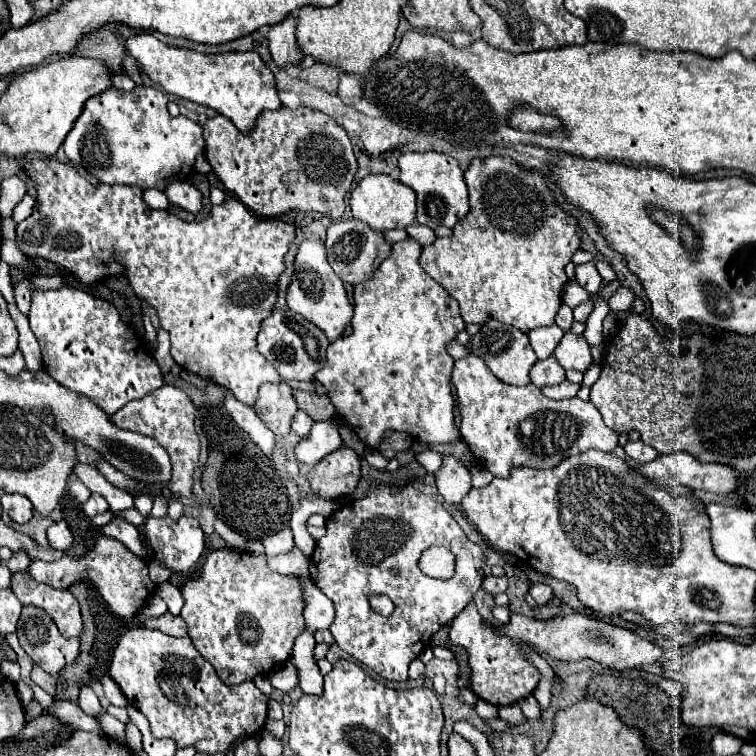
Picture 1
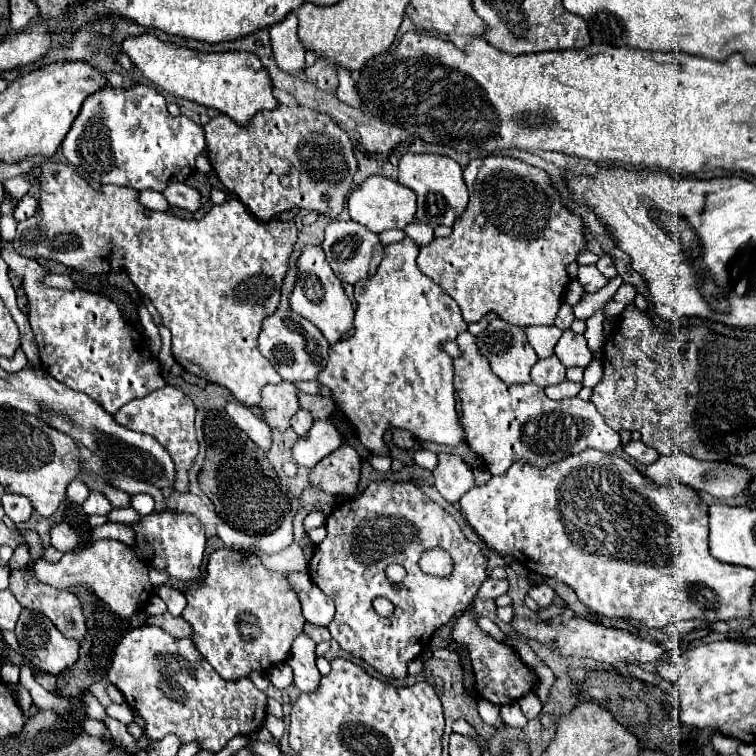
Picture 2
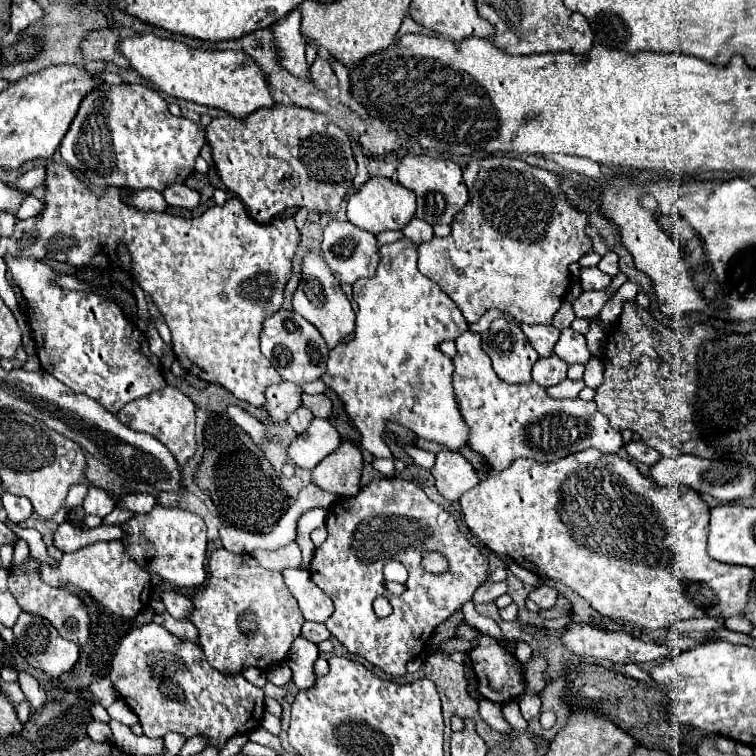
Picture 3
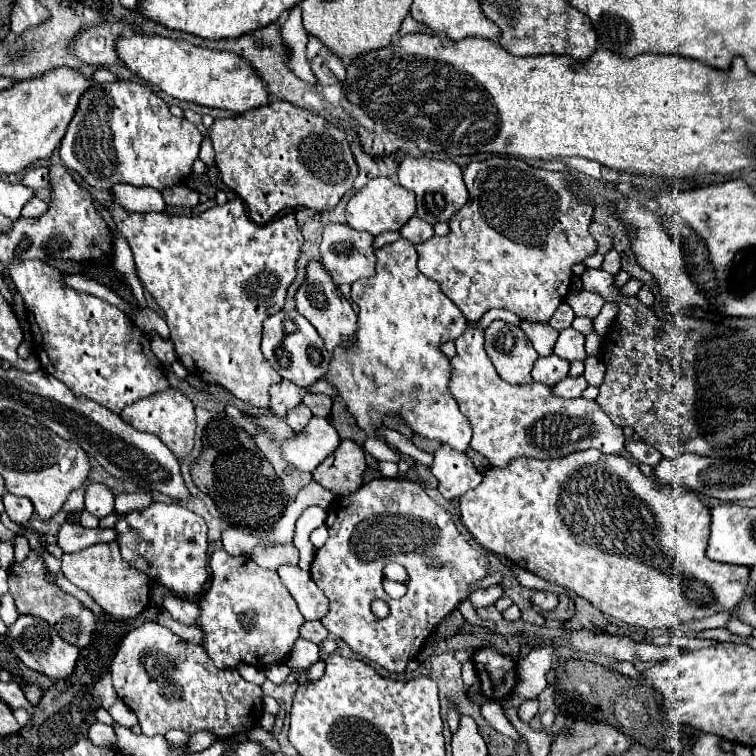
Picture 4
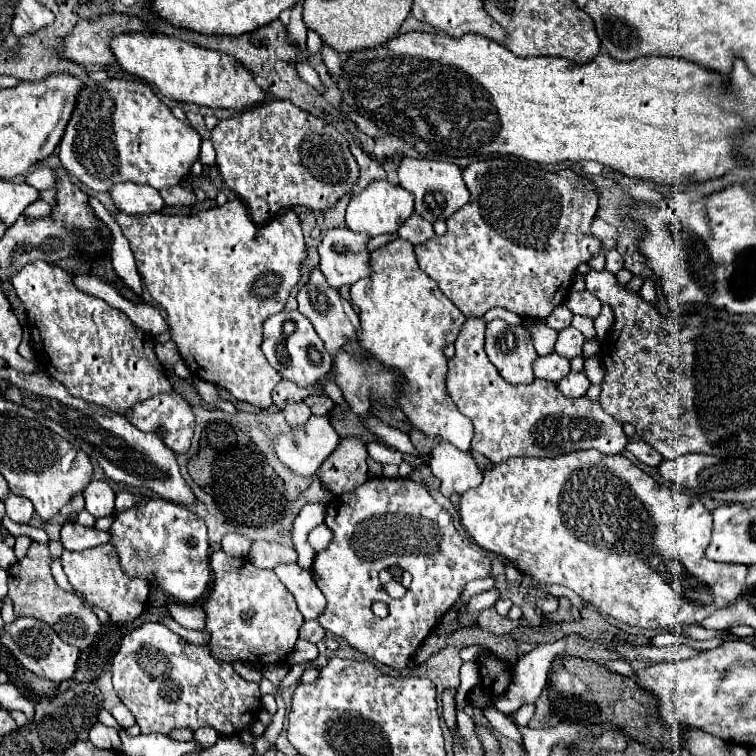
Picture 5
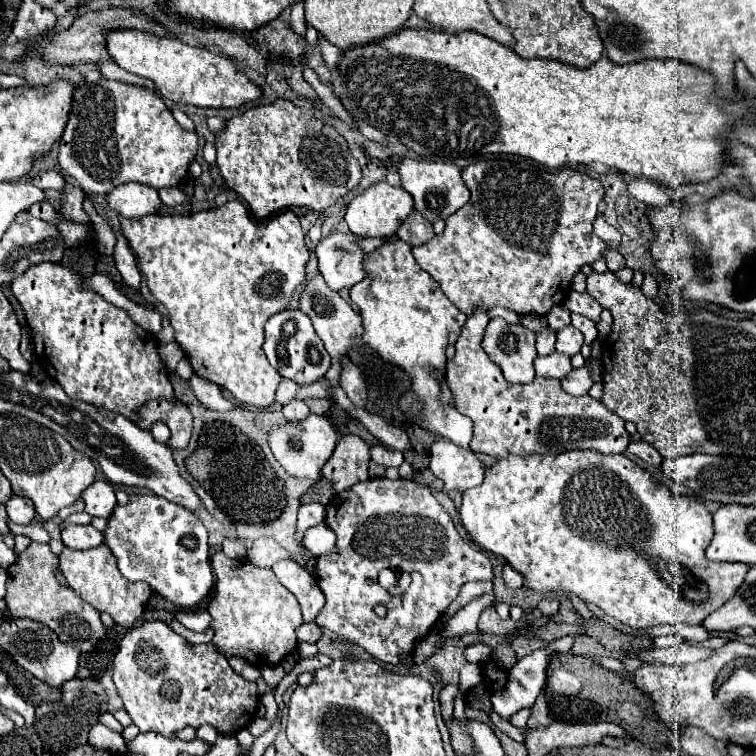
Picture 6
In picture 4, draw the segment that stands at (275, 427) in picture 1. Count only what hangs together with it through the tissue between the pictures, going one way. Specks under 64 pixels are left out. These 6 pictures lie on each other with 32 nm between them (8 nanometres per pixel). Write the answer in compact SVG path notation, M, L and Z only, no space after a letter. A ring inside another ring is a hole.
M282 380L280 384L274 384L268 394L270 394L270 406L268 406L270 412L278 418L286 418L288 410L296 408L302 402L306 390L288 380Z

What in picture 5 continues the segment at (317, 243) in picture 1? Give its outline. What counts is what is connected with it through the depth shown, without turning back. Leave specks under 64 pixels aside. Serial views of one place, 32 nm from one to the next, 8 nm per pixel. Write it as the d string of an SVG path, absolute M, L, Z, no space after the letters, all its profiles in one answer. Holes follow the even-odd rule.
M318 266L312 268L310 280L300 288L296 300L298 300L298 312L304 314L304 316L312 322L312 326L314 326L316 332L318 332L318 336L324 340L326 350L328 350L332 356L334 356L340 348L344 348L346 342L352 342L352 340L358 338L358 330L360 330L360 318L358 318L358 314L352 310L350 302L344 300L344 298L340 296L340 292L328 284L326 276L322 274L322 270L320 270Z

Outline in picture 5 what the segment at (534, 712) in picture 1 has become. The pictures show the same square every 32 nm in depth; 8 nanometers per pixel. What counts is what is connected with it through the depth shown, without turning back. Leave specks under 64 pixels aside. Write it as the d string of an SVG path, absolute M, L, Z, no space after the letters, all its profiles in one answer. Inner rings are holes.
M526 704L526 706L520 706L520 708L516 710L516 716L514 716L514 720L516 720L518 724L526 726L526 724L530 722L530 718L534 716L534 712L536 712L536 704Z

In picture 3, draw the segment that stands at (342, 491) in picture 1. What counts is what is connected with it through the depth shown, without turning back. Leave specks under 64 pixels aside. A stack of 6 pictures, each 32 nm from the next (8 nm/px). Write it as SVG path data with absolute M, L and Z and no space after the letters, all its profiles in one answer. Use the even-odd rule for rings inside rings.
M344 440L336 452L312 470L312 484L338 496L356 496L360 490L360 472L362 454L352 442Z

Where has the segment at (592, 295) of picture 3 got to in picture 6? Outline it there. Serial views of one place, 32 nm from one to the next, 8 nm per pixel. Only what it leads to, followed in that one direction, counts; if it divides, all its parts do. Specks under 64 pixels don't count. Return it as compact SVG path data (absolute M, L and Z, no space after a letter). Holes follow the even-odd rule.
M570 292L564 300L564 306L570 310L570 312L576 312L580 316L586 316L594 322L598 322L600 318L600 312L602 312L602 306L598 304L598 300L594 300L588 292Z

